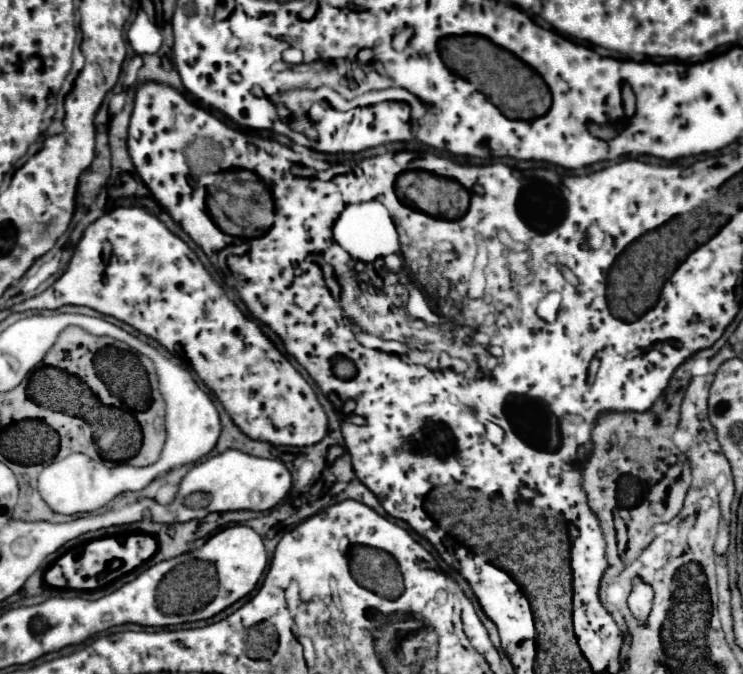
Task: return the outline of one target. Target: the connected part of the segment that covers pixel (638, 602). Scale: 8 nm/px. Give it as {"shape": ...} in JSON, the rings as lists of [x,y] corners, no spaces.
{"shape":[[[635,580],[635,588],[629,596],[629,608],[639,620],[645,620],[645,616],[649,614],[651,600],[653,600],[653,590],[645,582]]]}

